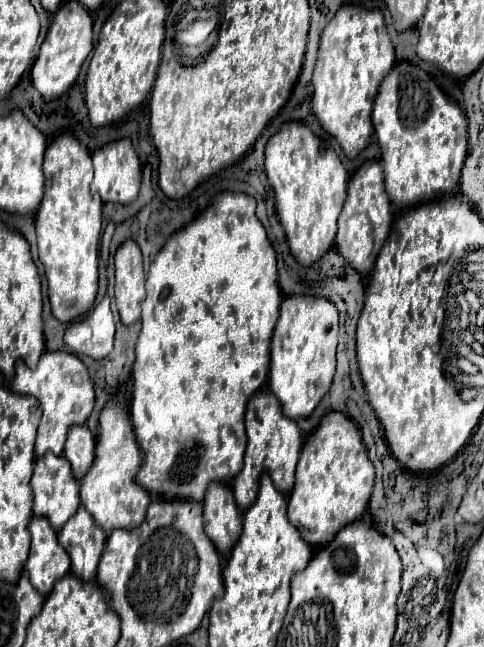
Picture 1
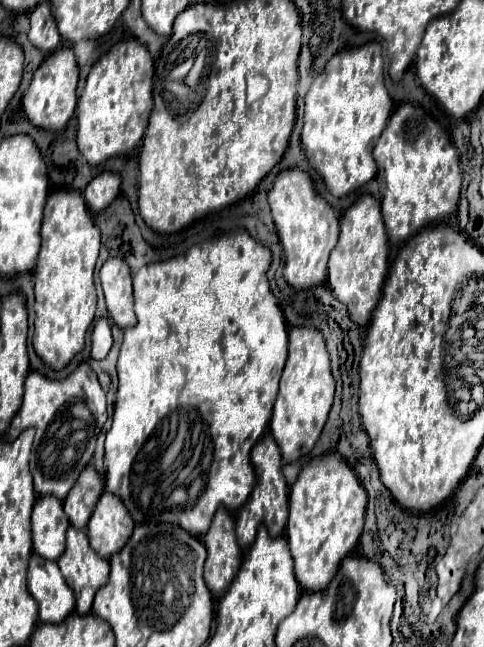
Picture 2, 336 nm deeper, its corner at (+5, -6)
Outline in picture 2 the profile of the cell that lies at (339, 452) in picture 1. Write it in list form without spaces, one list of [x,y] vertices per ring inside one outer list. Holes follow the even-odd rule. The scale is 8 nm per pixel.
[[[327,453],[307,463],[289,493],[287,541],[295,561],[295,577],[305,591],[321,591],[335,577],[339,563],[351,555],[365,523],[367,493],[355,471],[337,455]]]

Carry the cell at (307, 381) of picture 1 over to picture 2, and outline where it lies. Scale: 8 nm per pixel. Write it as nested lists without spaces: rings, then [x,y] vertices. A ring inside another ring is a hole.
[[[293,327],[289,331],[289,359],[281,375],[279,395],[275,399],[273,417],[269,423],[285,463],[293,463],[313,449],[333,405],[333,393],[335,381],[329,369],[329,353],[323,333],[317,329]]]

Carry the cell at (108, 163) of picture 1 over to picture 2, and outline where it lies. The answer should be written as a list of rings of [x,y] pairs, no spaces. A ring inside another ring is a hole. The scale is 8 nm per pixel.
[[[105,171],[105,173],[97,175],[83,191],[83,199],[85,199],[87,207],[93,213],[107,209],[113,203],[113,199],[119,195],[119,185],[121,185],[121,179],[115,173]]]

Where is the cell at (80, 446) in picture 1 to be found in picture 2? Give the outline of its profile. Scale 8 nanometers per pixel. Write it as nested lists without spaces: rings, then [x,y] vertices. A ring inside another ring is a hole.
[[[89,465],[73,485],[73,491],[63,501],[65,513],[75,529],[85,529],[87,521],[95,509],[95,503],[99,501],[103,493],[103,479],[97,475],[93,465]]]

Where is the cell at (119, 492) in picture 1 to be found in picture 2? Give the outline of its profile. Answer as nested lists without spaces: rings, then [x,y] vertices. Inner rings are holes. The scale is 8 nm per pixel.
[[[105,491],[97,501],[97,507],[87,525],[89,543],[99,557],[109,559],[125,547],[133,527],[135,523],[121,499]]]

